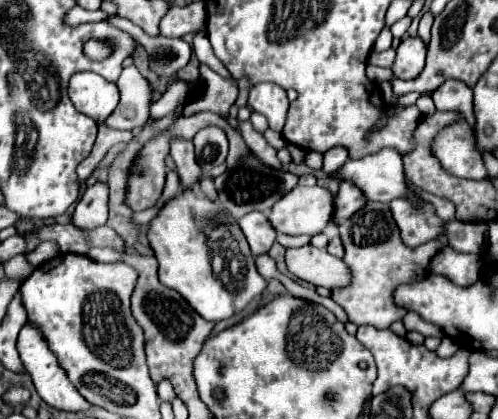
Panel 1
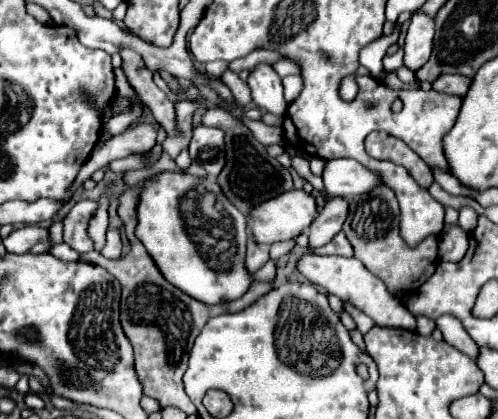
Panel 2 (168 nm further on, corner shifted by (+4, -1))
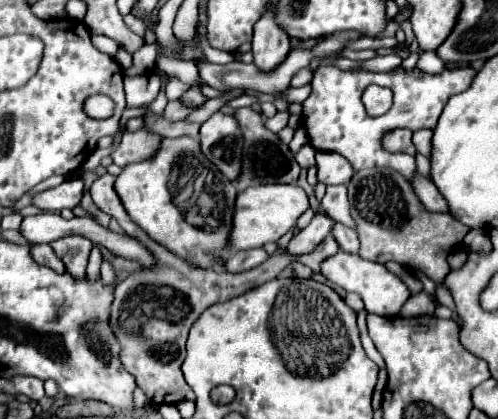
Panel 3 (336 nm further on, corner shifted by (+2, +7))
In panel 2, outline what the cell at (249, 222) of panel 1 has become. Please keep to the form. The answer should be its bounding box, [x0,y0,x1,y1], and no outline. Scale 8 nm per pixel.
[246,236,270,274]

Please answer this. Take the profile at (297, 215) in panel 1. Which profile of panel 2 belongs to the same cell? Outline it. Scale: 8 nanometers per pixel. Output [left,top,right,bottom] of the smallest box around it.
[250,190,316,244]

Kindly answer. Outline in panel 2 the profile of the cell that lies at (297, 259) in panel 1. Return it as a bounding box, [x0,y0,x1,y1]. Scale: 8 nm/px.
[298,252,416,330]

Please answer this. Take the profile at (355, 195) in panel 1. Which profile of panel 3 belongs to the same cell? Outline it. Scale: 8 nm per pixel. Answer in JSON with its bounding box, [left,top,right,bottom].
[286,214,334,256]

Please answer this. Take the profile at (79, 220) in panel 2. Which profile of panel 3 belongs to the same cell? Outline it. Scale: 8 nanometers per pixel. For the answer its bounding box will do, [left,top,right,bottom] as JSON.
[50,234,94,280]

